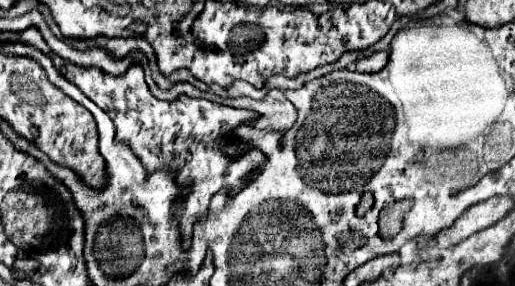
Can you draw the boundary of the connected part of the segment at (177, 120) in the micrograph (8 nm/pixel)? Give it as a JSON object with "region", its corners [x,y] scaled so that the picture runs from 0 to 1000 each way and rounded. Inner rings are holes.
{"region":[[[54,94],[39,108],[35,143],[58,150],[78,178],[85,178],[89,192],[97,192],[105,234],[132,283],[140,283],[171,346],[179,346],[190,374],[198,374],[214,402],[214,416],[225,437],[225,493],[252,507],[256,535],[276,563],[287,612],[311,591],[330,591],[342,605],[342,654],[350,654],[350,668],[361,668],[361,689],[342,696],[342,752],[334,752],[334,766],[342,766],[346,780],[357,878],[365,878],[369,864],[377,780],[400,759],[408,696],[435,654],[443,654],[443,682],[454,689],[470,661],[474,619],[482,619],[482,605],[493,584],[517,570],[517,542],[501,521],[489,521],[470,549],[447,549],[439,528],[439,514],[450,493],[447,465],[470,430],[485,430],[501,416],[497,395],[474,381],[450,381],[400,346],[373,346],[361,332],[350,332],[350,346],[338,353],[311,353],[295,332],[291,304],[283,297],[276,262],[276,227],[260,220],[249,234],[241,262],[229,269],[202,255],[190,234],[144,227],[105,192],[93,171],[85,129],[70,94]],[[419,486],[423,486],[423,514],[419,514]],[[443,584],[450,584],[450,626],[435,626],[435,598],[443,598]]]}

